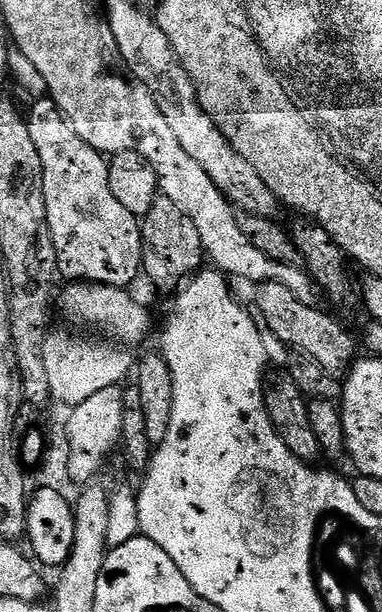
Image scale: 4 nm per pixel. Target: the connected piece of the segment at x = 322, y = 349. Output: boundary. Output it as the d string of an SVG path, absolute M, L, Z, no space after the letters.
M259 283L257 291L252 298L253 306L258 307L267 321L269 329L276 333L276 337L289 348L291 352L307 355L312 361L316 361L316 365L320 365L329 373L329 375L338 377L350 370L355 362L354 355L354 339L333 319L330 315L325 315L322 311L317 311L317 306L300 301L300 297L296 297L296 293L292 293L292 289L284 289L284 285L279 283Z

